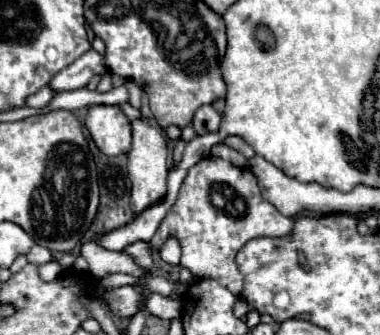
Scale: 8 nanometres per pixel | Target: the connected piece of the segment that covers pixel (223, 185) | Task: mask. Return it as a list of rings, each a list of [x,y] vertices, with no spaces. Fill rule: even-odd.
[[[209,155],[188,171],[177,202],[171,206],[171,212],[149,244],[153,250],[161,250],[169,238],[179,240],[183,268],[197,280],[219,280],[221,286],[239,296],[243,288],[243,276],[235,264],[239,248],[251,238],[287,236],[291,230],[293,220],[285,218],[271,202],[263,200],[257,176],[247,166],[235,168],[231,162]]]

